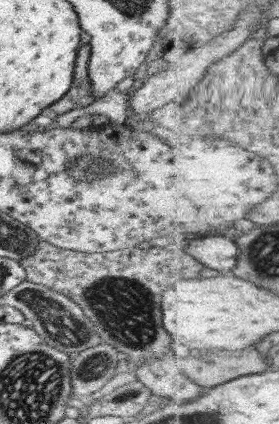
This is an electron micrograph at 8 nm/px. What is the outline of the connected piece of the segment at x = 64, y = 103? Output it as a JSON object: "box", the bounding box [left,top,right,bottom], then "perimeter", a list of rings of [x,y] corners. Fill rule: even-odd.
{"box":[45,44,96,113],"perimeter":[[[87,44],[80,45],[75,54],[72,84],[62,97],[47,106],[45,113],[68,112],[68,110],[74,110],[74,108],[85,107],[96,100],[91,96],[89,76],[87,75],[89,50],[90,46]]]}

